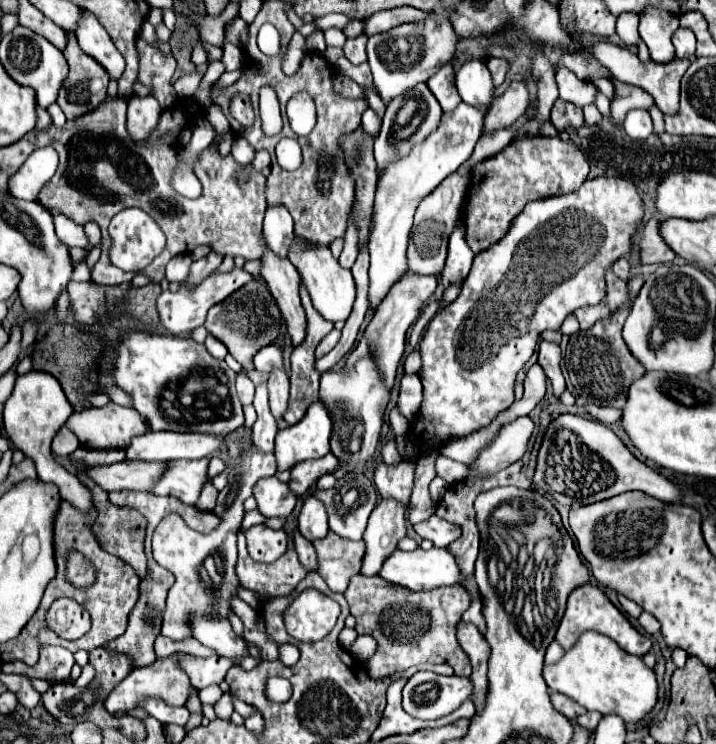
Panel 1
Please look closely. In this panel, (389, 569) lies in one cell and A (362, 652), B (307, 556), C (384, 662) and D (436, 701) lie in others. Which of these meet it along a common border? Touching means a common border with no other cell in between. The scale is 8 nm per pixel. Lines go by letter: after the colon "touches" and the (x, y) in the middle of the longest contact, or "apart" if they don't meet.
A: apart
B: apart
C: touches (414, 590)
D: apart

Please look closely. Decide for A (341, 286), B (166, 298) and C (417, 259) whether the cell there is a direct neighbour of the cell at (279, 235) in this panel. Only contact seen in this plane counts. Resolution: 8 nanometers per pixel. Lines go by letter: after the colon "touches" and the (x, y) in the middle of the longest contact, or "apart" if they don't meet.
A: touches (289, 246)
B: apart
C: apart

